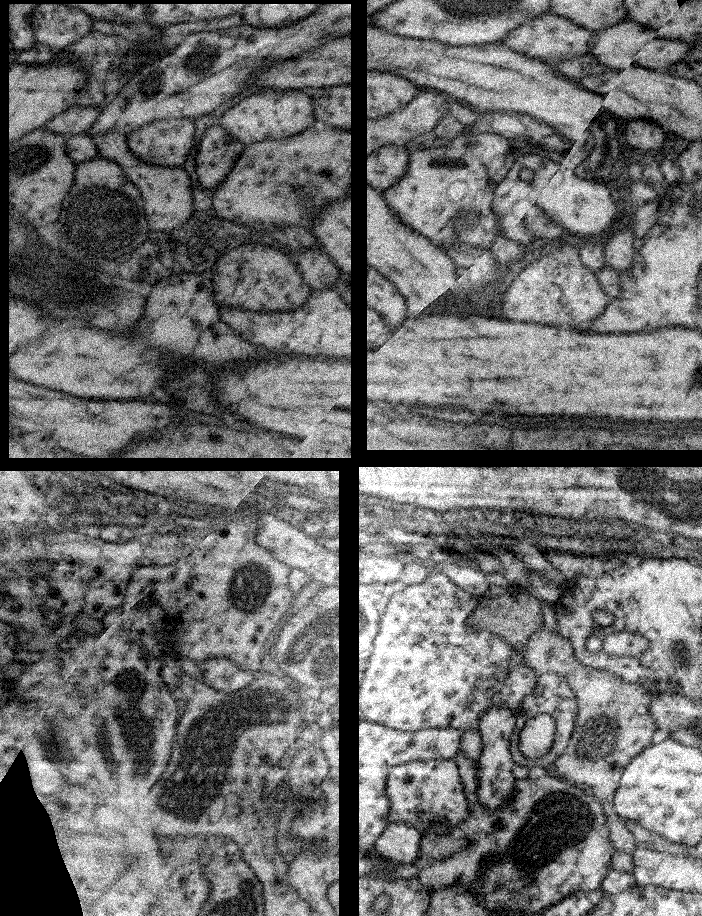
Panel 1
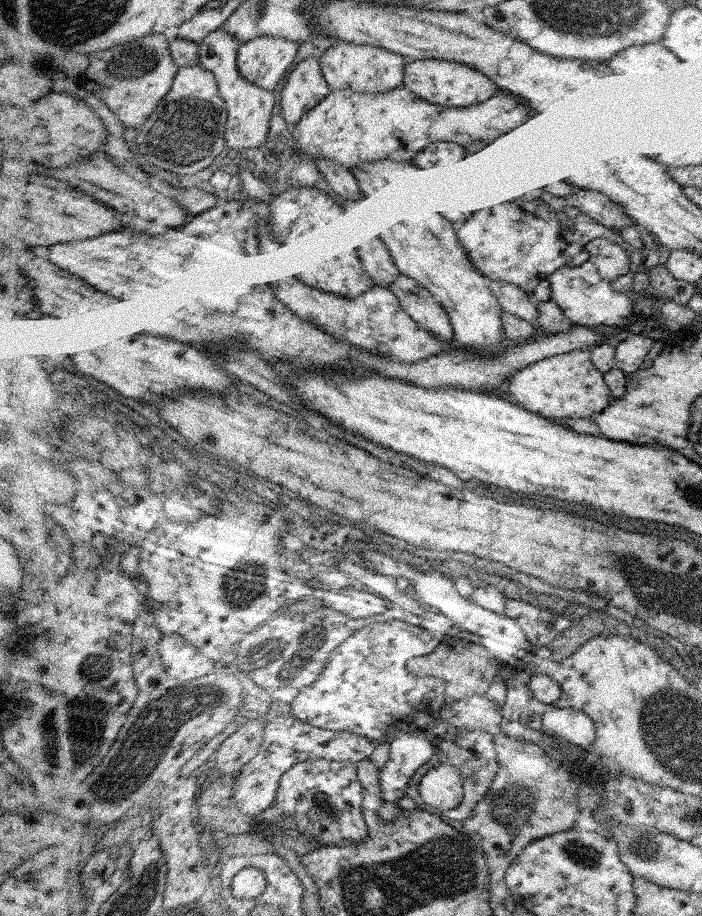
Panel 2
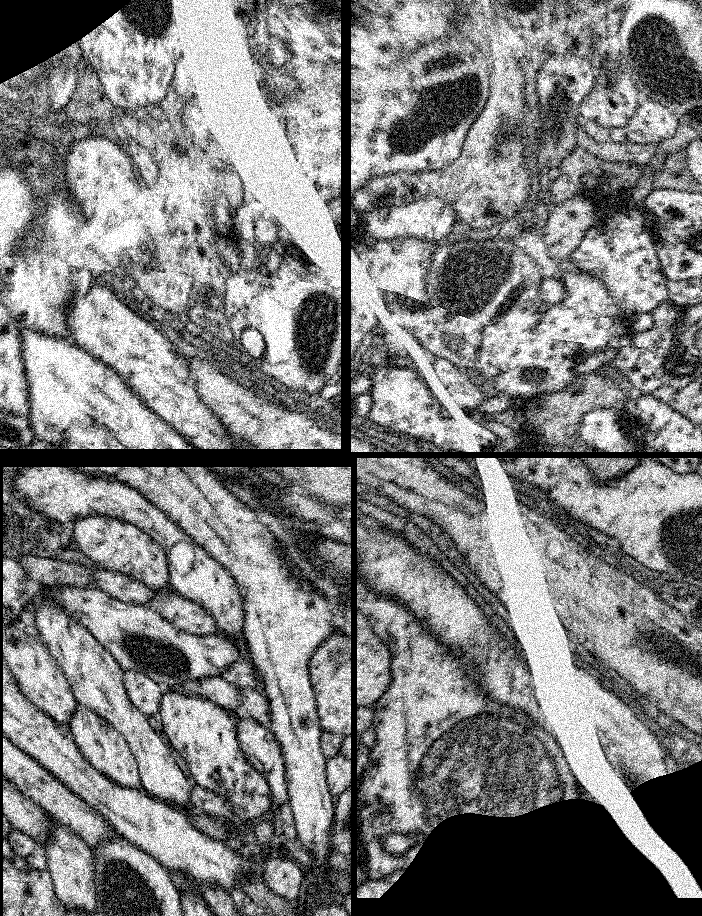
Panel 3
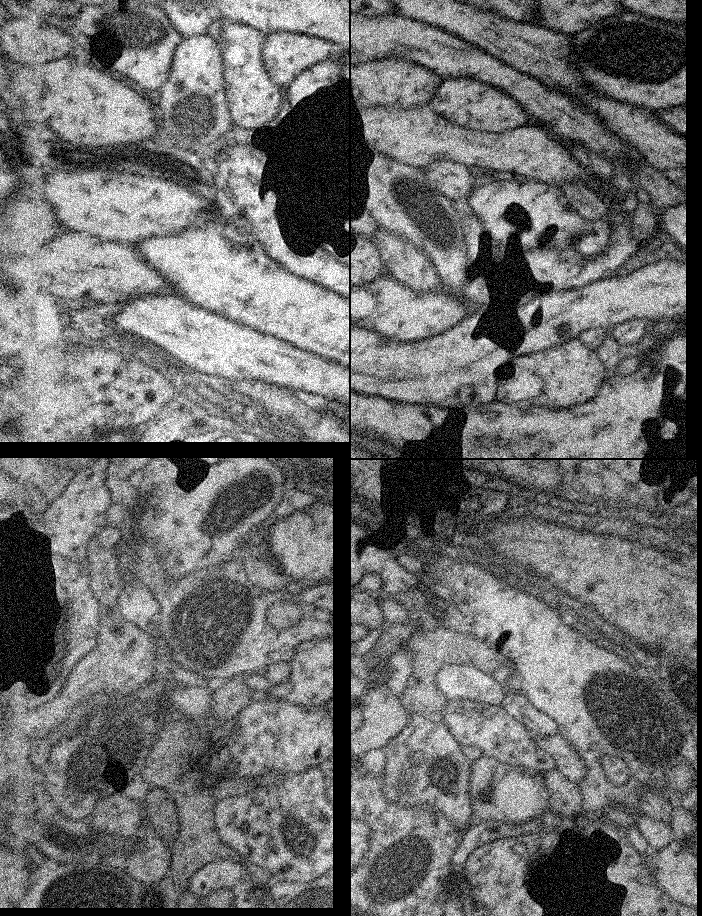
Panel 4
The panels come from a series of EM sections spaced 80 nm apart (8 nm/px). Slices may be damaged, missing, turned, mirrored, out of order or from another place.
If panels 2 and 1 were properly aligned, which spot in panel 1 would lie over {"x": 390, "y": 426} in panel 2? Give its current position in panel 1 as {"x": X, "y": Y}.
{"x": 393, "y": 375}

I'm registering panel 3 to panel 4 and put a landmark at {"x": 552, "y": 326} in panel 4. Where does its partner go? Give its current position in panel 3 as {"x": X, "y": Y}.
{"x": 297, "y": 714}

